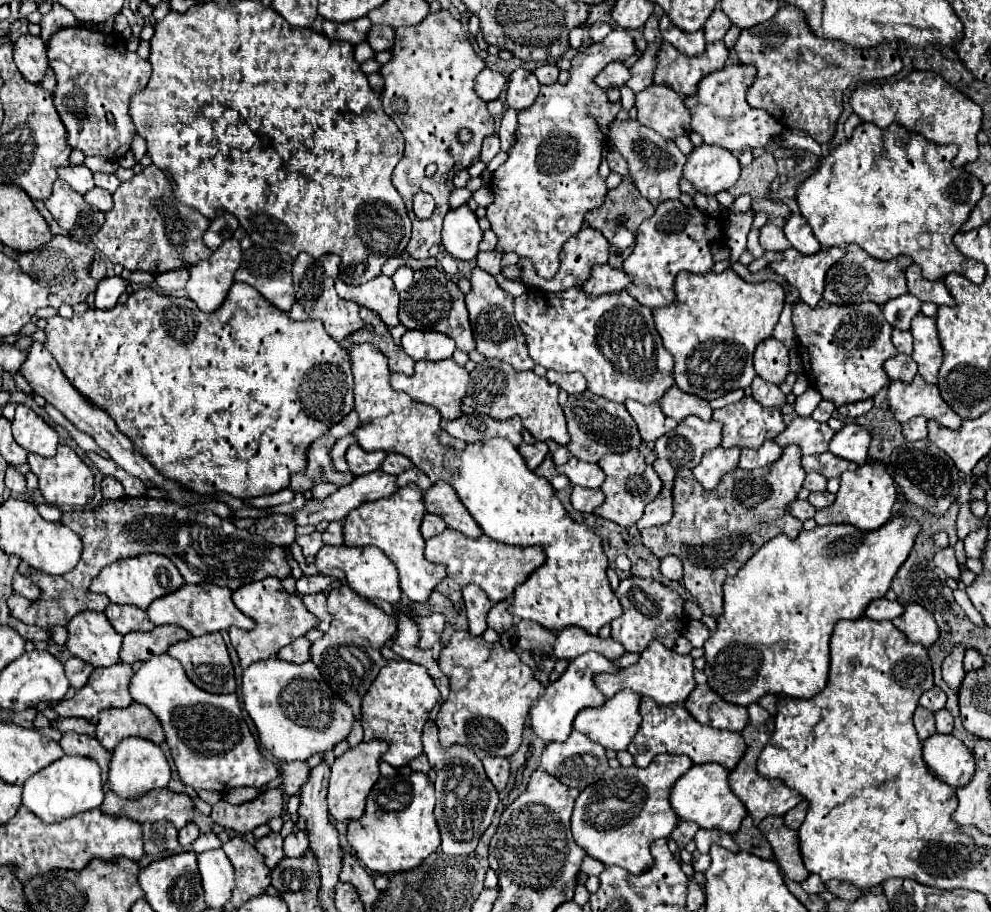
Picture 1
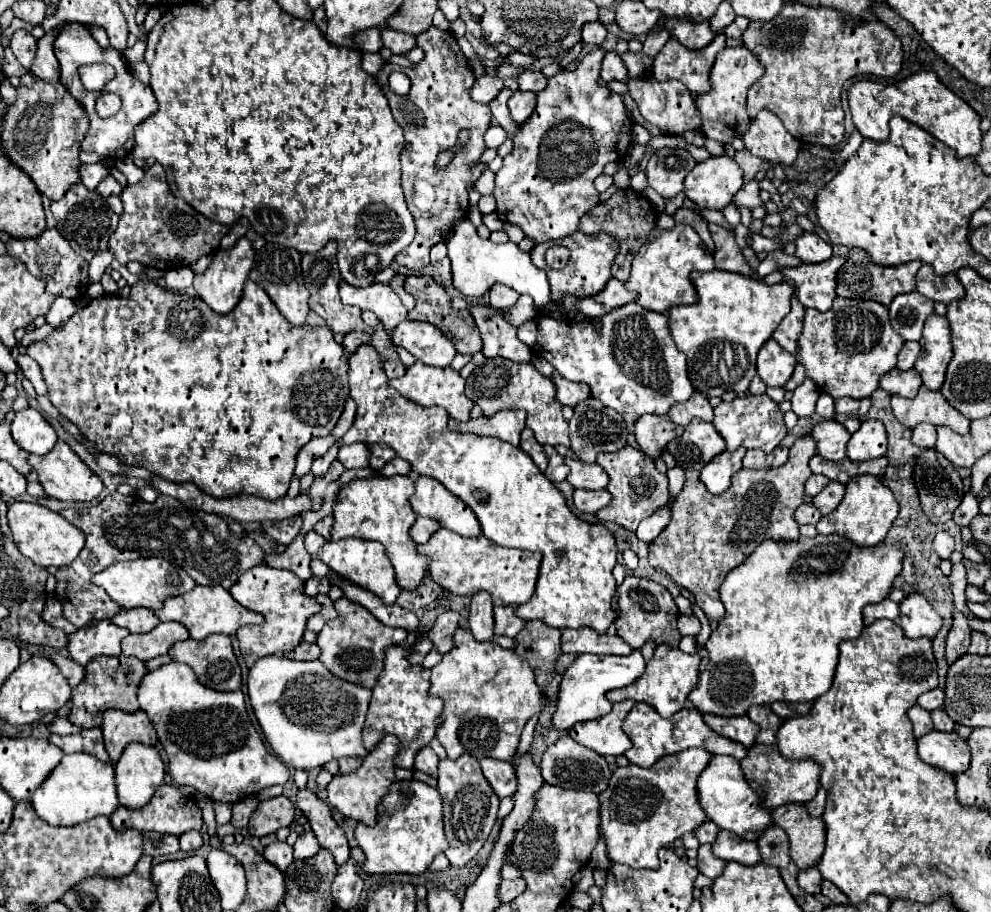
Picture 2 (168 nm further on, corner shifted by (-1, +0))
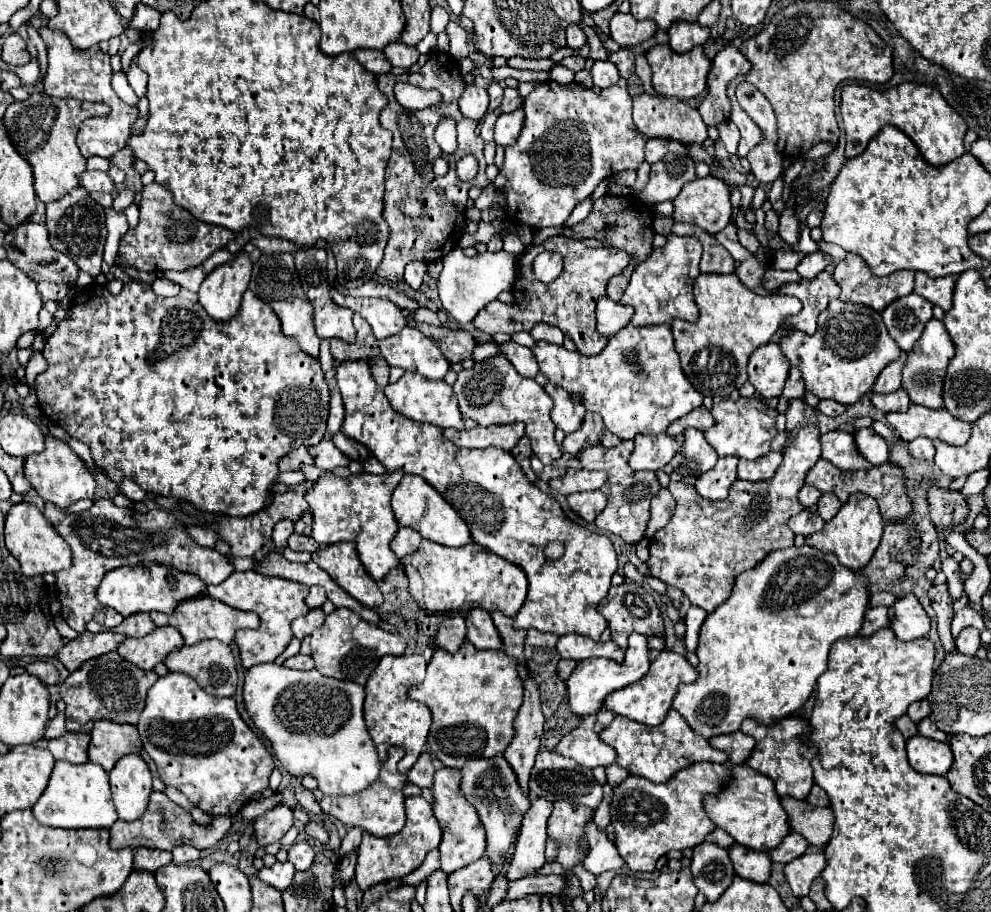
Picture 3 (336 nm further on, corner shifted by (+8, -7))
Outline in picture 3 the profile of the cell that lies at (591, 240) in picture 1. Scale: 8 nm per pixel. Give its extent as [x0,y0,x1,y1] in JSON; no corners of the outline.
[474,236,630,356]

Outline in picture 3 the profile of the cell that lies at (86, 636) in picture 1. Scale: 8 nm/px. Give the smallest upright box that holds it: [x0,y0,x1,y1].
[58,632,124,672]

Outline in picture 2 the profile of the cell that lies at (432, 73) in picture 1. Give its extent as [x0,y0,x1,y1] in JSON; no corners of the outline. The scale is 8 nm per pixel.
[377,27,491,271]

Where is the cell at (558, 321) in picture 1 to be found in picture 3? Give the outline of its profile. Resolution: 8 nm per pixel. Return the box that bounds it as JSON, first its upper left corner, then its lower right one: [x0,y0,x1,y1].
[532,324,702,440]

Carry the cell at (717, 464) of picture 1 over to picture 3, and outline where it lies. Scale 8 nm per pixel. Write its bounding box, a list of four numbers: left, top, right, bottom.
[696,456,738,500]

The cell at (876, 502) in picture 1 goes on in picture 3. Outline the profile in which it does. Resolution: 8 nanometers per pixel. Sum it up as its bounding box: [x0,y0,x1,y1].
[806,492,884,570]

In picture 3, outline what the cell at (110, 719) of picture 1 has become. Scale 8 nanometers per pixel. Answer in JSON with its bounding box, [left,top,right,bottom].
[88,720,142,772]

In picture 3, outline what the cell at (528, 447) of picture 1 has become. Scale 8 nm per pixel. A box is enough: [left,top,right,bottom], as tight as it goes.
[512,436,538,482]

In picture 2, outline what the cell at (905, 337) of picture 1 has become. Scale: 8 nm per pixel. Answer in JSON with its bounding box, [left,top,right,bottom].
[895,341,921,371]

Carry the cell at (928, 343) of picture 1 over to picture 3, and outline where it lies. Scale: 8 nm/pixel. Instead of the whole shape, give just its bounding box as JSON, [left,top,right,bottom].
[902,320,954,408]

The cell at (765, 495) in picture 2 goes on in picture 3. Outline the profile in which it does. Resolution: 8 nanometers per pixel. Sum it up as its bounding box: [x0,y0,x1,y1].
[646,424,820,614]

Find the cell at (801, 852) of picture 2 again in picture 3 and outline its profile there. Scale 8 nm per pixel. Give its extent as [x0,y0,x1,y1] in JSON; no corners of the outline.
[782,796,834,848]

